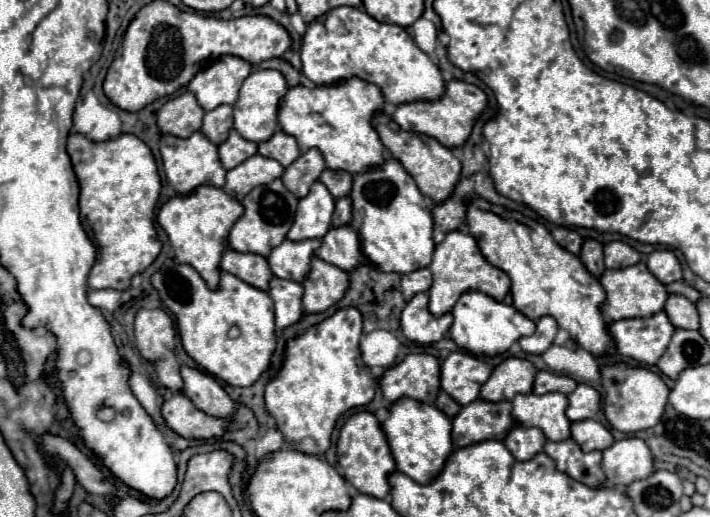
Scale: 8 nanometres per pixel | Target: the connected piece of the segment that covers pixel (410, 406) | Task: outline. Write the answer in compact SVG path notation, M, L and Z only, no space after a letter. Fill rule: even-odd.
M407 397L393 403L389 409L389 419L383 423L383 431L393 451L397 471L405 473L407 477L411 477L421 485L431 483L441 473L447 457L453 453L453 441L449 437L449 429L451 419L445 417L445 413L441 413L435 405Z

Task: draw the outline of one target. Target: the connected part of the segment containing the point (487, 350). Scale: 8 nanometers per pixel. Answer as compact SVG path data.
M469 291L459 297L457 305L453 307L453 325L449 329L449 337L465 351L473 355L501 355L505 353L517 339L531 335L535 329L535 321L519 313L515 307L499 303L491 299L485 293L479 291Z

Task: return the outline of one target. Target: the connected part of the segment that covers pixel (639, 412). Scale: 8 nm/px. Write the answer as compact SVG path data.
M619 363L603 367L601 377L605 389L605 417L617 431L635 433L659 423L667 405L669 387L657 373L643 367L627 367Z

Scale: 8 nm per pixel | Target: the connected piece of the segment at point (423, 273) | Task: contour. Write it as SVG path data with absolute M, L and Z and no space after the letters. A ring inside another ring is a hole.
M417 269L417 271L401 277L401 291L407 301L417 293L427 291L429 287L431 287L431 271L429 269Z

